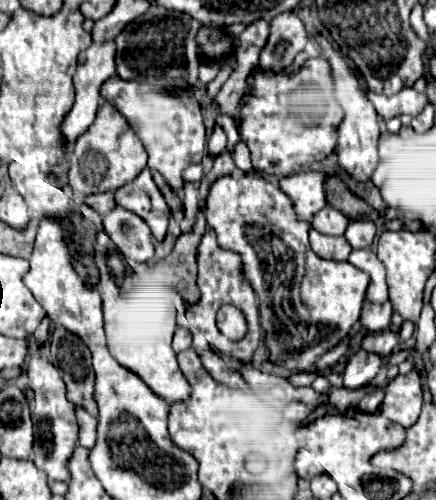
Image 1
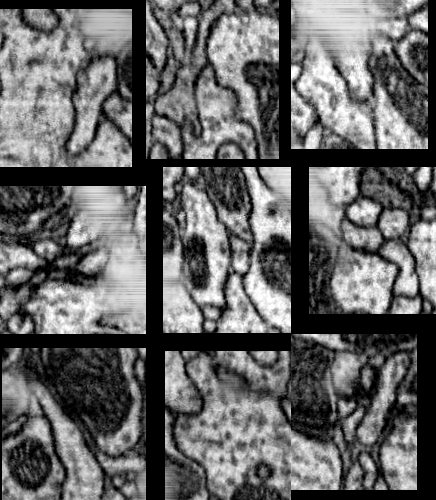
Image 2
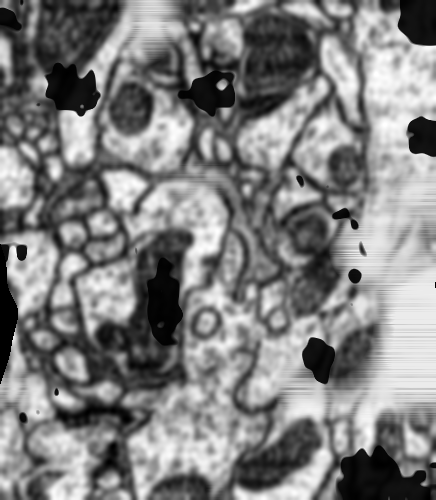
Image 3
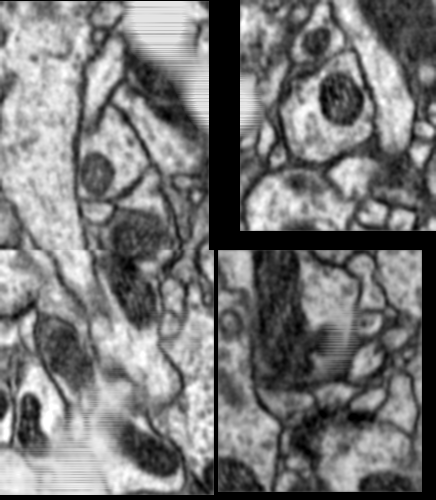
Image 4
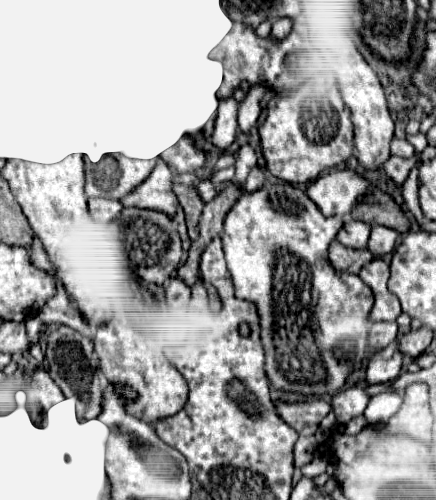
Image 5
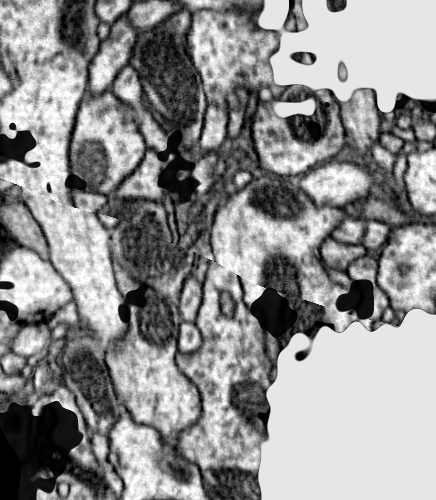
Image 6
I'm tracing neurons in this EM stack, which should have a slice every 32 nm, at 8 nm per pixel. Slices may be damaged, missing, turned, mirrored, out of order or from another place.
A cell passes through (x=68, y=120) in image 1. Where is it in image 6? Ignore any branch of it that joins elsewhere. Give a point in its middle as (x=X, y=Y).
(x=115, y=54)

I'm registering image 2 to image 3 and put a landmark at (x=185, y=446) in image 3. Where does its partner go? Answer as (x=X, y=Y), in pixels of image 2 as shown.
(x=255, y=454)

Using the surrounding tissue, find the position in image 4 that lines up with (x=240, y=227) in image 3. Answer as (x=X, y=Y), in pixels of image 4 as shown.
(x=201, y=237)

